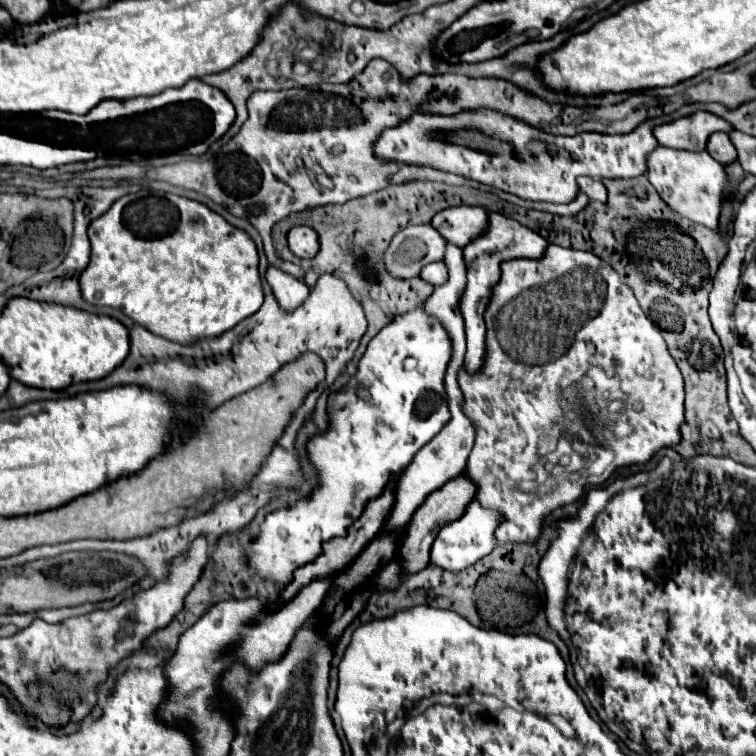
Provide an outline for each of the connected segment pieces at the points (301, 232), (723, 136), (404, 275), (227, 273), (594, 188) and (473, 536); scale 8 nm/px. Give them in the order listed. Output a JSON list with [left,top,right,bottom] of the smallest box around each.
[[288,226,318,258],[706,132,736,164],[384,224,446,280],[80,190,264,344],[578,178,606,202],[430,502,502,570]]

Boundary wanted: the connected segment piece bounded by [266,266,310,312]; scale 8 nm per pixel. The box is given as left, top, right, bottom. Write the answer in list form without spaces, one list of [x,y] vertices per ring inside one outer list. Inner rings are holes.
[[[274,266],[266,270],[266,282],[270,284],[272,294],[284,312],[294,312],[294,308],[302,306],[302,302],[310,294],[310,288],[304,284],[304,280],[294,278]]]

